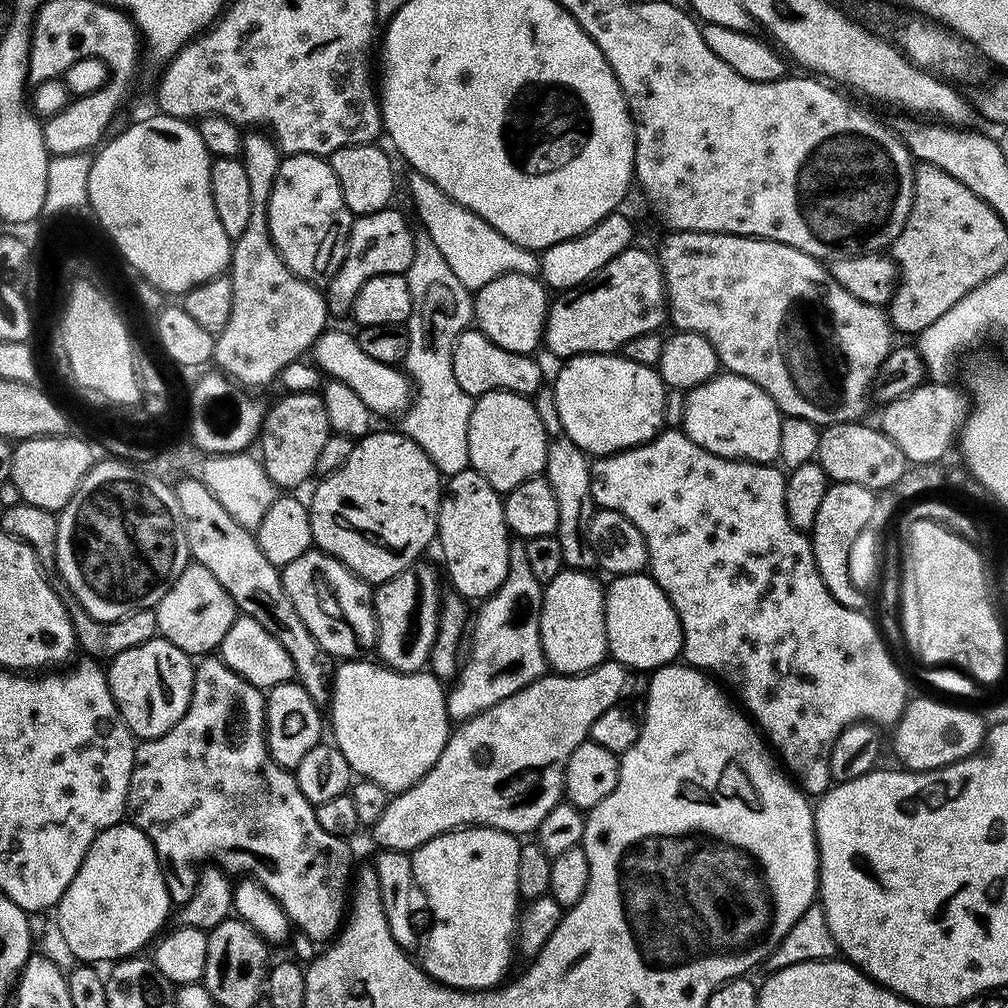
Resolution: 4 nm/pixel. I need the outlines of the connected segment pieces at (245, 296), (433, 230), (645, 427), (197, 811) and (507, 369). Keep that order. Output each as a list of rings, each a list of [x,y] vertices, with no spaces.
[[[252,130],[256,132],[249,132],[243,137],[242,141],[242,153],[240,159],[243,162],[243,165],[246,169],[246,178],[249,179],[250,185],[250,222],[248,223],[248,228],[239,236],[236,241],[233,241],[232,248],[232,258],[230,261],[230,269],[228,275],[232,279],[232,287],[234,291],[233,305],[231,307],[230,319],[226,322],[226,326],[223,330],[217,335],[214,343],[214,354],[213,354],[213,363],[215,367],[226,376],[230,377],[233,381],[236,381],[239,385],[242,385],[246,388],[251,388],[250,386],[264,386],[271,379],[272,381],[279,375],[279,372],[289,365],[290,362],[301,359],[305,354],[304,352],[308,351],[315,345],[317,338],[320,337],[329,324],[328,316],[330,317],[330,309],[328,306],[327,295],[315,284],[310,284],[304,279],[300,279],[294,274],[284,262],[282,262],[281,256],[277,252],[277,248],[273,244],[273,240],[270,238],[268,232],[268,204],[269,196],[273,190],[274,178],[277,176],[278,166],[282,159],[282,153],[277,147],[275,140],[260,130]]]
[[[409,171],[408,175],[408,192],[412,195],[412,204],[416,207],[416,214],[420,218],[420,226],[427,233],[429,238],[438,246],[442,253],[442,258],[450,265],[450,270],[454,270],[458,282],[470,290],[475,290],[486,286],[488,282],[494,282],[502,274],[517,272],[527,276],[536,276],[540,271],[540,258],[533,249],[523,248],[510,238],[498,234],[494,226],[490,226],[478,214],[466,210],[454,198],[450,198],[430,178],[422,174]]]
[[[593,354],[590,356],[574,356],[563,361],[564,364],[560,368],[560,373],[556,376],[556,384],[552,388],[554,398],[558,402],[558,418],[562,418],[562,426],[564,427],[564,433],[573,440],[576,445],[581,448],[585,454],[592,458],[599,458],[601,456],[609,456],[615,452],[621,452],[627,448],[633,448],[639,444],[645,444],[650,442],[656,437],[661,430],[665,427],[664,423],[664,408],[668,404],[668,392],[666,391],[666,385],[662,377],[660,377],[659,371],[656,368],[647,368],[642,366],[638,362],[633,360],[624,359],[620,354]]]
[[[218,658],[201,659],[195,665],[195,669],[194,690],[190,706],[183,718],[166,734],[153,740],[137,743],[136,757],[128,787],[127,815],[130,817],[131,823],[135,824],[138,830],[142,830],[142,834],[146,834],[146,838],[154,846],[161,865],[166,869],[164,881],[168,887],[168,897],[172,899],[173,905],[185,904],[194,894],[196,877],[201,865],[205,862],[218,862],[225,872],[229,874],[240,872],[236,874],[243,874],[245,877],[257,880],[263,888],[270,890],[270,894],[282,906],[282,910],[286,910],[293,925],[311,940],[331,941],[339,933],[346,919],[346,905],[350,900],[350,881],[354,876],[354,867],[352,868],[352,848],[348,845],[349,841],[343,836],[326,834],[326,830],[322,830],[322,826],[318,826],[315,807],[302,794],[295,775],[289,769],[278,767],[272,762],[272,757],[268,755],[268,733],[264,726],[265,693],[250,682],[246,682],[246,678],[234,674],[234,670],[230,670],[230,666],[226,666]]]
[[[479,330],[463,332],[454,342],[454,378],[458,386],[474,398],[488,392],[513,392],[519,396],[535,397],[545,387],[544,368],[535,355],[523,356],[510,350],[502,350],[486,334]]]

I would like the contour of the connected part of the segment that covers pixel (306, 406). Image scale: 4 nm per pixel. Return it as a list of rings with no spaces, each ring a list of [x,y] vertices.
[[[288,394],[282,397],[280,402],[276,403],[265,413],[264,426],[260,430],[258,437],[258,448],[260,444],[259,455],[262,457],[263,466],[270,479],[278,488],[284,490],[294,490],[292,488],[304,483],[311,475],[315,473],[318,456],[322,454],[322,448],[330,435],[329,424],[327,420],[326,406],[323,399],[316,394],[306,394],[301,397],[302,404],[298,404],[299,397],[294,394]]]

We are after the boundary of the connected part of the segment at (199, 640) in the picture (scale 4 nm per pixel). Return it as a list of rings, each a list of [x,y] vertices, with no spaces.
[[[195,562],[189,563],[182,574],[178,574],[174,586],[170,586],[169,592],[154,611],[157,633],[193,658],[215,653],[222,638],[226,638],[226,630],[230,630],[238,615],[230,594],[222,590],[222,582],[218,582],[218,578],[214,578],[206,566]]]

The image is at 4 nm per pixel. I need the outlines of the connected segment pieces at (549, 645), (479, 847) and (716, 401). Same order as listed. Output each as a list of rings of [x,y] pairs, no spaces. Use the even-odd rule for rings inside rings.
[[[565,568],[550,583],[543,585],[544,601],[540,615],[540,637],[547,667],[562,676],[576,676],[597,668],[609,655],[606,634],[606,614],[604,613],[605,589],[595,580],[592,572],[579,572],[577,568]]]
[[[465,826],[455,832],[443,832],[411,853],[414,878],[419,891],[424,891],[428,908],[436,919],[428,932],[428,953],[422,959],[422,967],[437,984],[459,988],[461,992],[487,992],[489,988],[505,983],[507,972],[512,968],[514,937],[518,932],[518,913],[522,907],[518,890],[521,845],[513,833]]]
[[[732,372],[717,374],[702,386],[691,389],[684,401],[682,431],[710,454],[727,460],[749,460],[752,464],[779,461],[782,413],[778,405],[750,378]]]

